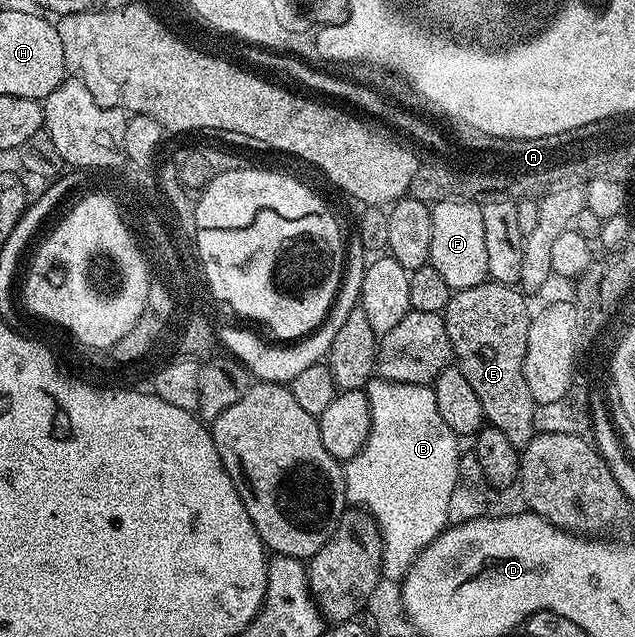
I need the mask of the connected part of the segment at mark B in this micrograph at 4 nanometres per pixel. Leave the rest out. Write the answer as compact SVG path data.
M376 376L367 383L365 389L371 409L369 436L361 452L357 452L357 456L343 466L343 479L348 503L366 510L379 526L383 537L383 573L390 576L394 570L405 572L415 562L415 557L447 529L449 496L453 496L459 471L460 439L451 431L449 424L441 420L435 391L431 386L401 384Z

